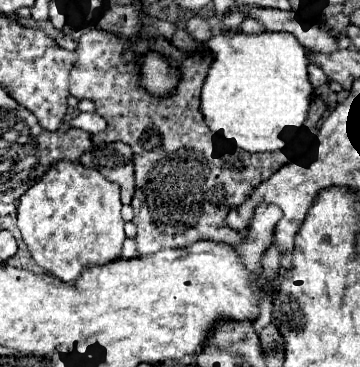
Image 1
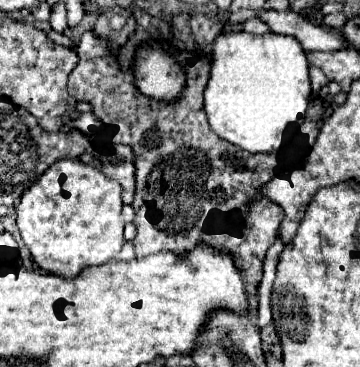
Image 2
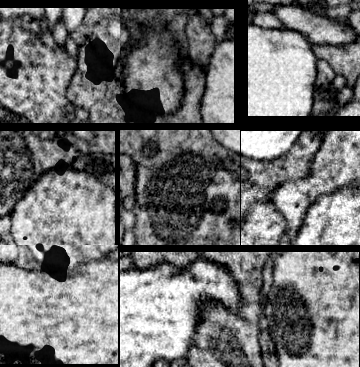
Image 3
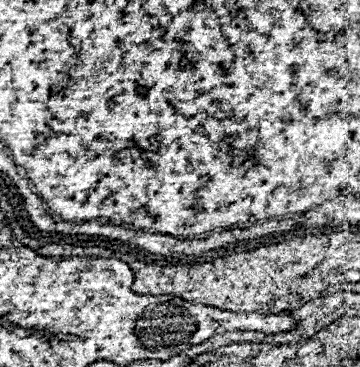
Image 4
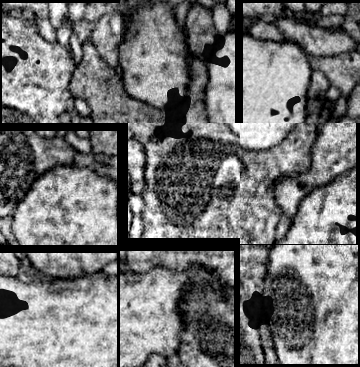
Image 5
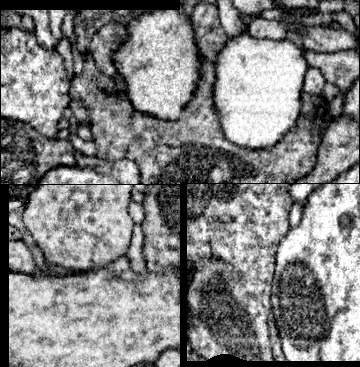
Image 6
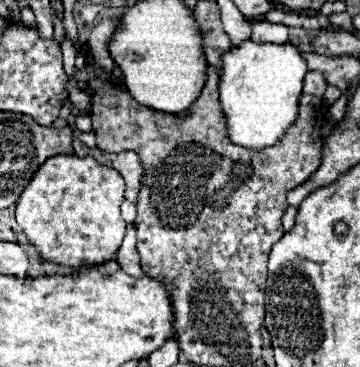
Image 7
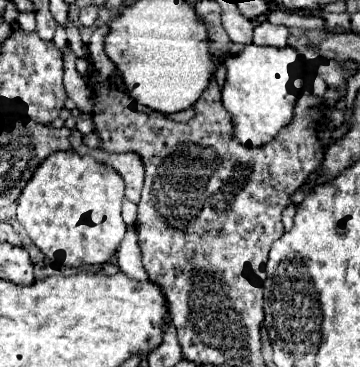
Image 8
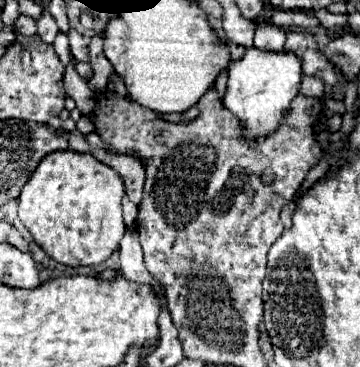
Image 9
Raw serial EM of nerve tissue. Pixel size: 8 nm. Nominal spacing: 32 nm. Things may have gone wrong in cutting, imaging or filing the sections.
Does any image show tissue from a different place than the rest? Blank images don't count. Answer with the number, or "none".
4

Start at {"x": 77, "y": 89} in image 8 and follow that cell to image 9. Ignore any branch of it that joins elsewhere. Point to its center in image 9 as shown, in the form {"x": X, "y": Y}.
{"x": 77, "y": 88}

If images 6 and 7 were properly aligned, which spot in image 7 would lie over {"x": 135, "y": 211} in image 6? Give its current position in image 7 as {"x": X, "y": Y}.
{"x": 127, "y": 210}

